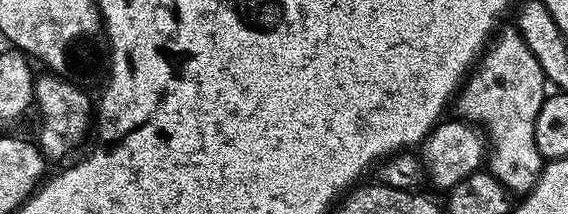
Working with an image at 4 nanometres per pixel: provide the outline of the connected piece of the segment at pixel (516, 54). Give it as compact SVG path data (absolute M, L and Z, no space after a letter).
M514 27L502 29L491 38L490 44L480 54L466 80L461 84L454 98L455 116L482 130L486 138L487 171L492 173L510 194L527 195L536 186L540 172L546 164L546 159L538 151L538 143L534 143L534 123L538 119L538 111L546 96L546 78L542 67L538 67L538 59L534 59L520 32Z

